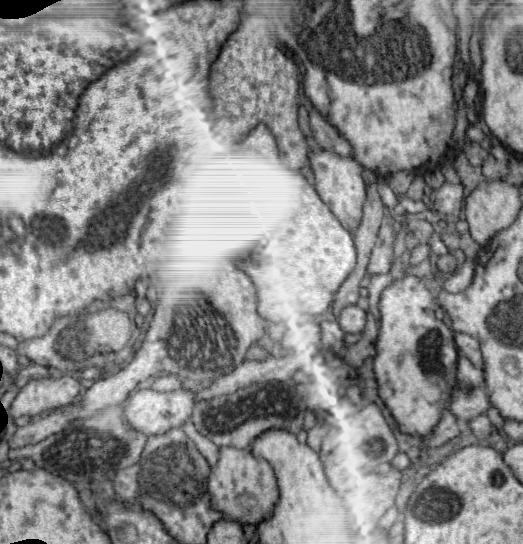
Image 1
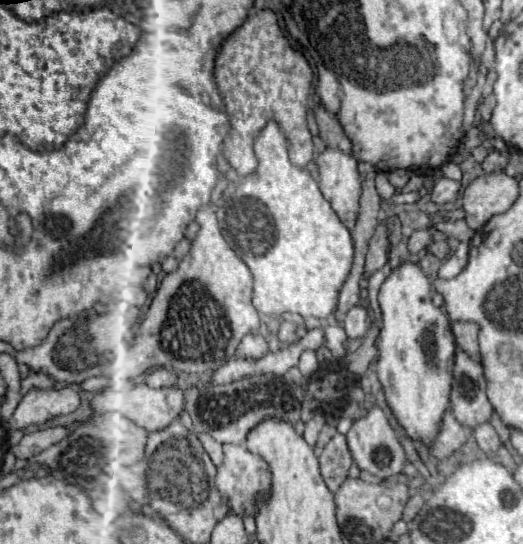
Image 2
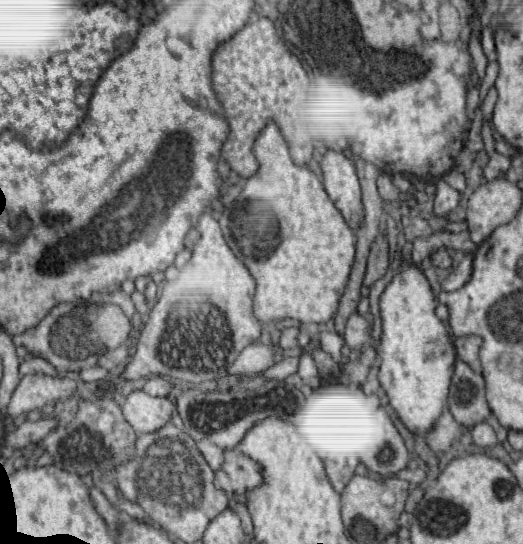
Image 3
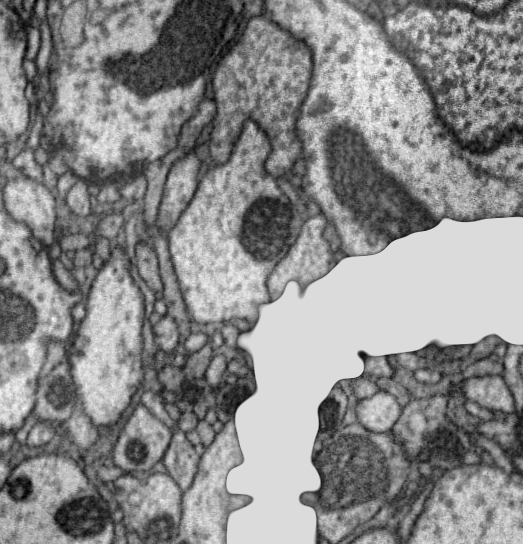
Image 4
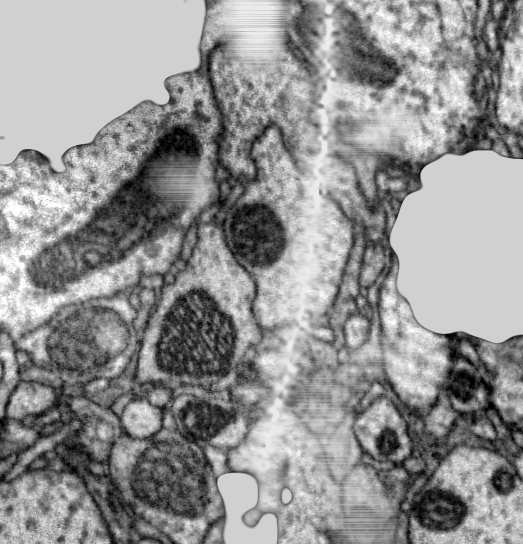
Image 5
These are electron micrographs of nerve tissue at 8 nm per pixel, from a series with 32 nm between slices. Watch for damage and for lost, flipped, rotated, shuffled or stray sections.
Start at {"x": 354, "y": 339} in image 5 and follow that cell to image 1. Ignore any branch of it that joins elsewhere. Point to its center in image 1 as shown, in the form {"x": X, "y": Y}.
{"x": 353, "y": 319}

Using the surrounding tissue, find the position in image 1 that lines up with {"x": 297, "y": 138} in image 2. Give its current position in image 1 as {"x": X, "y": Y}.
{"x": 290, "y": 139}

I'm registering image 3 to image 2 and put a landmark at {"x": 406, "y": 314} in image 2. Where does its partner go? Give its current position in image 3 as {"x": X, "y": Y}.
{"x": 408, "y": 323}

